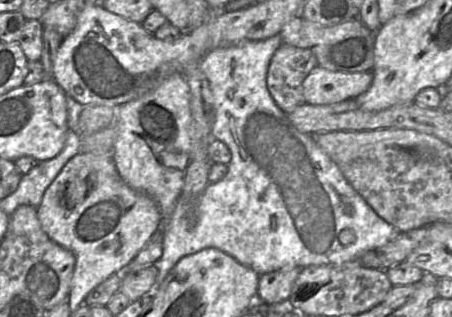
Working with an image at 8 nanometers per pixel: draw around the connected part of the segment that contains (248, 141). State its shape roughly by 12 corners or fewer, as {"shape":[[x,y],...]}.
{"shape":[[276,34],[198,66],[222,180],[180,196],[157,281],[219,249],[262,275],[402,233],[275,104]]}

